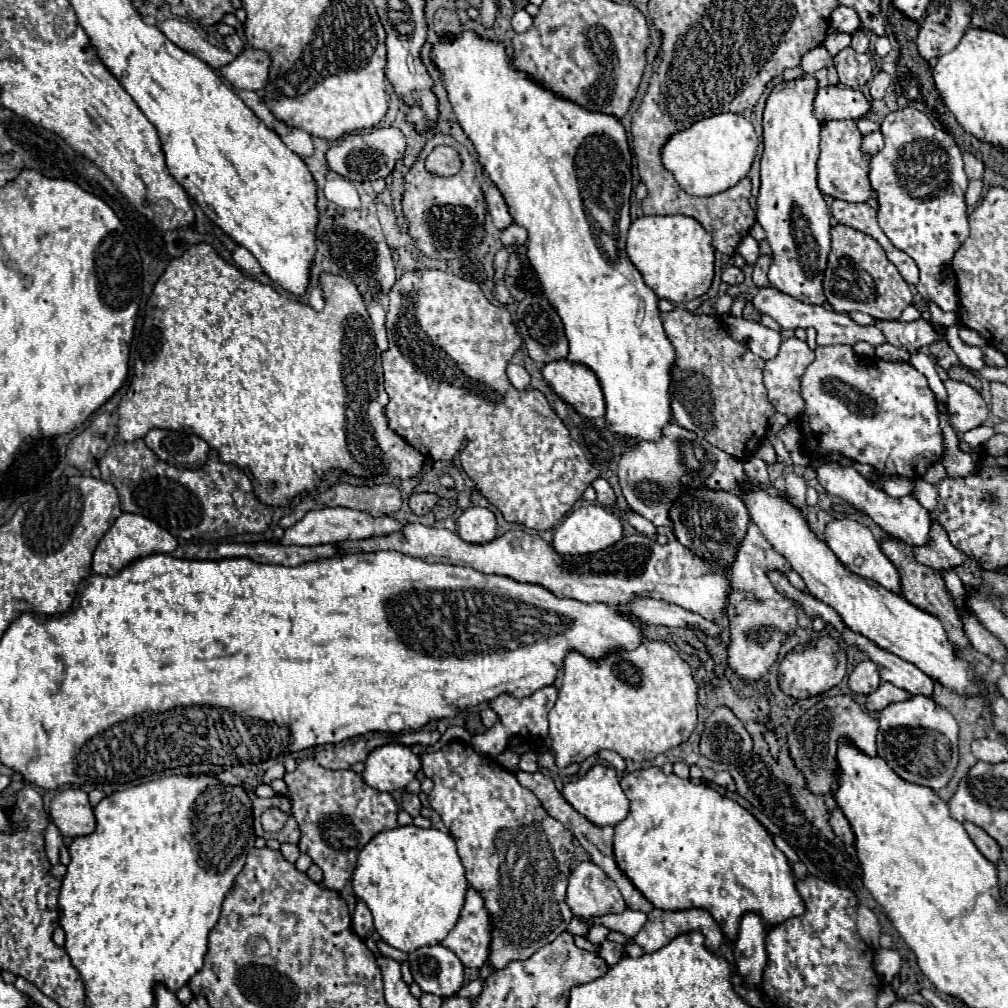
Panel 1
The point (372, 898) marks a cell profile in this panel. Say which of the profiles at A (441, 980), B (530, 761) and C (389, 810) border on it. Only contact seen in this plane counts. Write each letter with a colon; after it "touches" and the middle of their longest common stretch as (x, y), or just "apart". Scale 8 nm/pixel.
A: touches (424, 946)
B: apart
C: touches (366, 844)

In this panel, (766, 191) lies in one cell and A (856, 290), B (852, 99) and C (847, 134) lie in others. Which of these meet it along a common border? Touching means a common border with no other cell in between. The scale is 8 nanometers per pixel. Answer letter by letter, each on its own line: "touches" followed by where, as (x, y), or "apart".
A: touches (826, 266)
B: touches (813, 108)
C: touches (817, 162)

